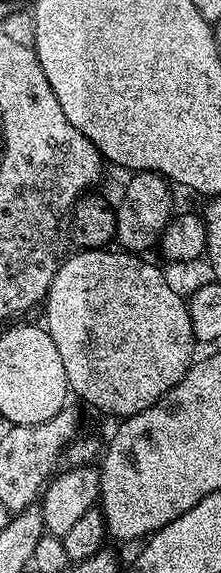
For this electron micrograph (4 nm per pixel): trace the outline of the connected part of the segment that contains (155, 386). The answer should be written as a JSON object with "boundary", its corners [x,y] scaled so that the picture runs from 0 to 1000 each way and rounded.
{"boundary":[[[371,433],[267,462],[199,522],[199,567],[271,613],[271,628],[290,628],[312,686],[376,695],[452,721],[520,723],[520,731],[548,733],[647,723],[814,670],[882,630],[887,599],[846,522],[787,508],[729,468],[656,457],[620,442],[498,435]]]}

